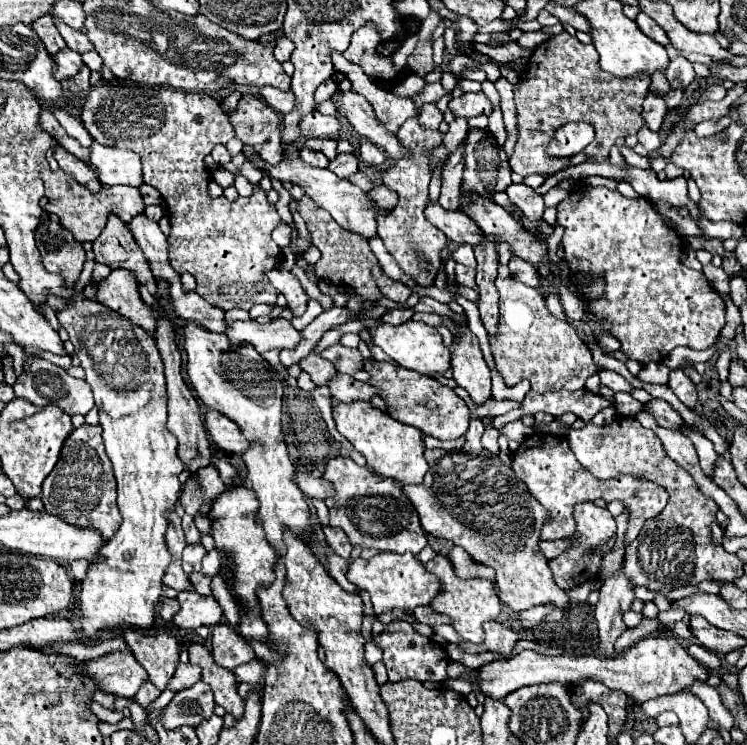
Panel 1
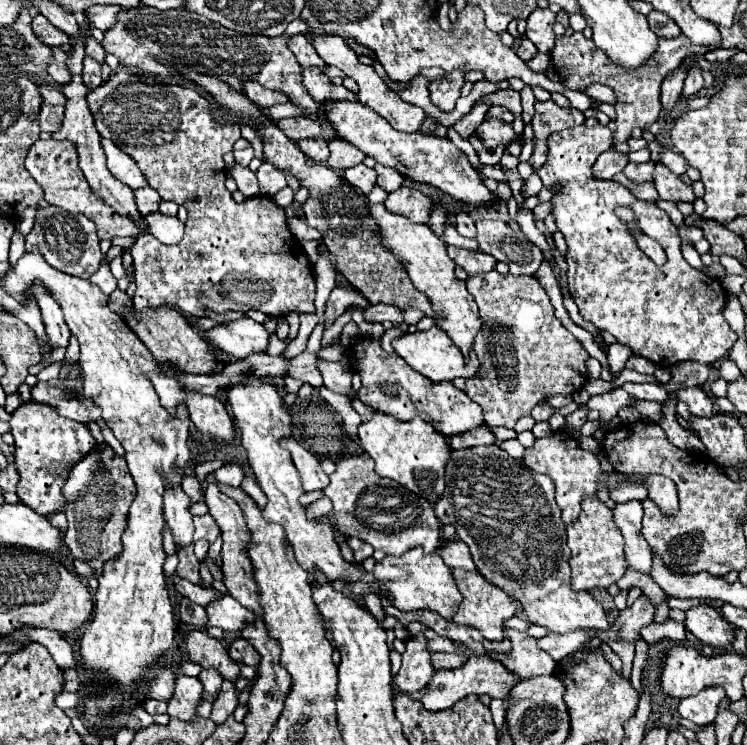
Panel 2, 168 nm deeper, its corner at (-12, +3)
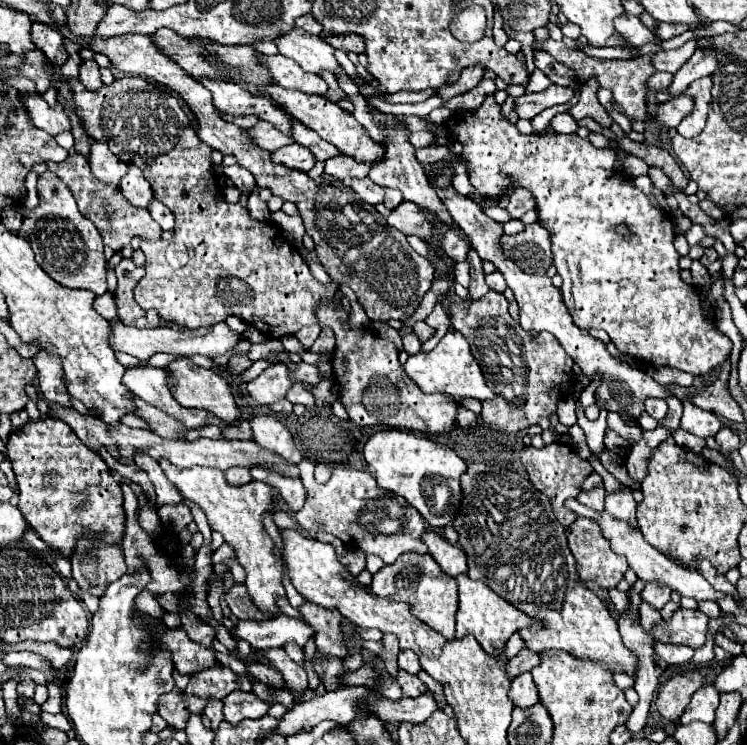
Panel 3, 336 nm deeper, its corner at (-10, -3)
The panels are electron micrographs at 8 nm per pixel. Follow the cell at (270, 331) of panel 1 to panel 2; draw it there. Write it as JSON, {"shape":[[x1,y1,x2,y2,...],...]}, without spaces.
{"shape":[[246,316,214,326,204,334,204,338,214,348,234,356,236,360,242,360,252,352,264,352,264,348,268,346,268,332,264,330,264,326]]}

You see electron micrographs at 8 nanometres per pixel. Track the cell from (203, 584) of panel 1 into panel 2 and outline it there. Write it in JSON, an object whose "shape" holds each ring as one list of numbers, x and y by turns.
{"shape":[[190,546,190,548,178,550,178,558,180,558,180,562,178,562,176,574,190,580,190,582,198,582,200,580,200,574,198,574,198,564,200,562,194,556,194,548]]}

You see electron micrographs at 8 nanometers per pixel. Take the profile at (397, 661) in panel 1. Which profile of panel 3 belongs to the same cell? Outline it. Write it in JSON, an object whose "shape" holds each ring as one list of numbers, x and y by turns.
{"shape":[[400,670,396,680,398,680,404,696,408,696,408,698,416,698,418,694,422,694,422,690,426,690,426,684,416,674,408,674,406,670]]}

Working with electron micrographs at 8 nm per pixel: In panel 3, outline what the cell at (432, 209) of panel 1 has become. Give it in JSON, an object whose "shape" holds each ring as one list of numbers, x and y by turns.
{"shape":[[540,222,527,225,524,232,514,236,502,234,500,248,506,258,516,262,528,274,546,274,552,262,550,234]]}

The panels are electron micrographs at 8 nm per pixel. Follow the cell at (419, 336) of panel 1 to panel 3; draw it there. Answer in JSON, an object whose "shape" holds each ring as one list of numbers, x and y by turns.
{"shape":[[448,330,446,336,430,352,420,350,420,352,408,356,408,360,404,364,404,372,420,386,420,390,430,392,430,394,432,392,444,392,452,398,472,396,476,400,494,398,494,392,486,386,482,370,472,356,468,340,462,334,458,334,456,330]]}

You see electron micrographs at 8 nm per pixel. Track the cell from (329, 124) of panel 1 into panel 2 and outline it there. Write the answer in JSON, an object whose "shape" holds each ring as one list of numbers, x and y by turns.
{"shape":[[282,118,276,122,276,126,292,140,298,142,302,138,318,138,322,136,322,124,320,122,312,122,308,118]]}

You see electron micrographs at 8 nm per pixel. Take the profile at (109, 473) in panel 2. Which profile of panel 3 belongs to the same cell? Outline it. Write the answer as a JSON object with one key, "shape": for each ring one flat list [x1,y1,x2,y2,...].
{"shape":[[82,532,78,536,70,564,72,576,78,580,78,586,94,596,102,596,104,590,126,572,120,542,102,542,88,532]]}

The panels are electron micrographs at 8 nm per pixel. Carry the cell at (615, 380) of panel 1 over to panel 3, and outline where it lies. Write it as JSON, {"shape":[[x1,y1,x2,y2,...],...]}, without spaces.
{"shape":[[646,398,646,412,652,418,656,418,656,420,664,418,666,410,668,410,668,406,666,406,666,402,662,398]]}

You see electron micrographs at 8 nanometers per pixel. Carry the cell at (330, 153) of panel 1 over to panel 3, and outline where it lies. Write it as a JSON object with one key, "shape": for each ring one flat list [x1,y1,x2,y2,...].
{"shape":[[338,154,334,158,328,158,324,162,324,174,328,176,340,176,340,180,346,178,364,178,370,172,370,164,356,162,354,158,346,154]]}

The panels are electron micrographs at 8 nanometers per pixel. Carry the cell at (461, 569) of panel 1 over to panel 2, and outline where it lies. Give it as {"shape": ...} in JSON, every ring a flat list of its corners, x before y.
{"shape":[[462,540,454,542,442,542,440,546,440,558,446,562,450,568,464,568,464,570,474,570,472,556,468,552,468,546]]}

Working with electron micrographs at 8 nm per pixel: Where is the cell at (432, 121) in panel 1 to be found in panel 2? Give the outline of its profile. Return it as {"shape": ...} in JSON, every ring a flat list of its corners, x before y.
{"shape":[[452,70,452,72,444,74,442,78,432,80,432,84,430,84,430,98,440,110,452,112,456,100,460,98,460,88,462,86,464,86,464,72]]}

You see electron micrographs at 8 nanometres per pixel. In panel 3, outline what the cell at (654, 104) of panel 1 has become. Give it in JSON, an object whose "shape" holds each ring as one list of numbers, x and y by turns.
{"shape":[[696,50,692,58,674,74,672,84,668,86,668,94,678,96,686,90,694,80,702,76,710,76,718,68,718,56,714,50]]}

